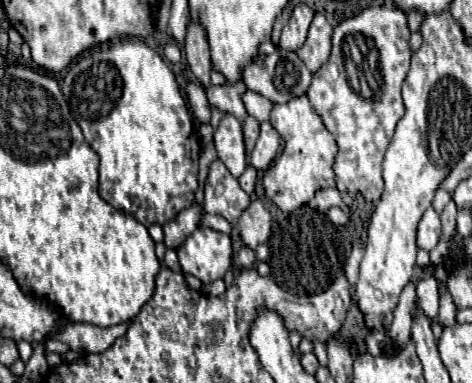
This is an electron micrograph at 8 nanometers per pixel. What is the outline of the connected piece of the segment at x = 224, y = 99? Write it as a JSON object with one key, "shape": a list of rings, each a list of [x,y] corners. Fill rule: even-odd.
{"shape":[[[238,80],[230,86],[208,86],[208,102],[216,106],[222,114],[234,114],[238,120],[246,118],[246,108],[240,100],[240,94],[246,90],[246,86]]]}

